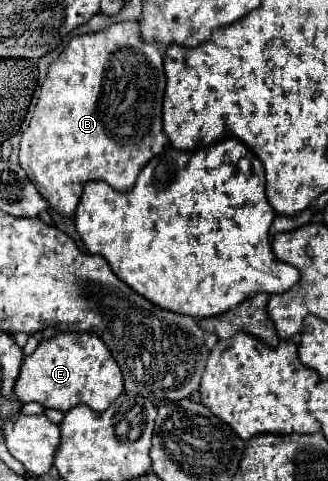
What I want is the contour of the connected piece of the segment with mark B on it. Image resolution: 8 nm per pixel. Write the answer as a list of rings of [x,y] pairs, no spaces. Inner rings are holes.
[[[139,20],[73,36],[53,60],[31,124],[21,138],[19,164],[49,206],[73,216],[87,180],[105,180],[119,192],[135,186],[141,168],[169,148],[161,128],[165,72],[161,48],[141,38]]]

